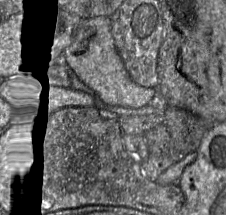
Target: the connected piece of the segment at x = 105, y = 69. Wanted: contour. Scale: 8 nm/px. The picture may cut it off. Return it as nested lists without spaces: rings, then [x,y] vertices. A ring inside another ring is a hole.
[[[88,16],[77,26],[69,45],[65,49],[70,69],[89,88],[109,105],[140,108],[150,104],[156,88],[143,87],[130,77],[124,62],[118,54],[111,32],[108,16]]]

